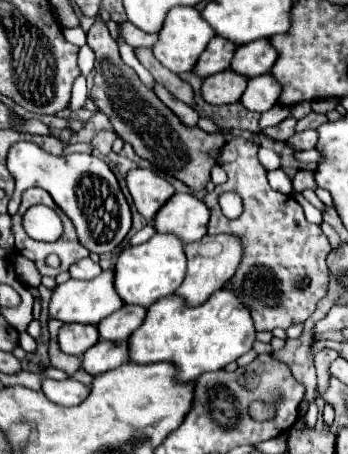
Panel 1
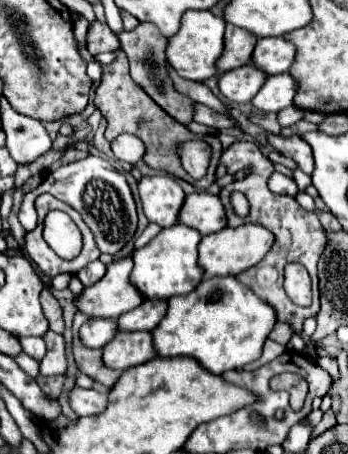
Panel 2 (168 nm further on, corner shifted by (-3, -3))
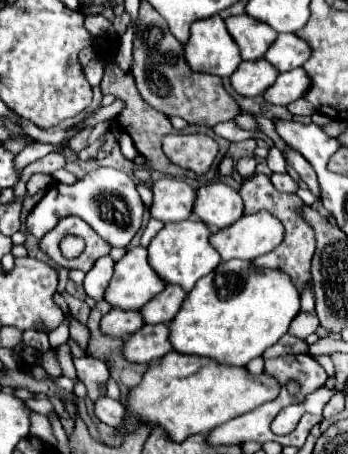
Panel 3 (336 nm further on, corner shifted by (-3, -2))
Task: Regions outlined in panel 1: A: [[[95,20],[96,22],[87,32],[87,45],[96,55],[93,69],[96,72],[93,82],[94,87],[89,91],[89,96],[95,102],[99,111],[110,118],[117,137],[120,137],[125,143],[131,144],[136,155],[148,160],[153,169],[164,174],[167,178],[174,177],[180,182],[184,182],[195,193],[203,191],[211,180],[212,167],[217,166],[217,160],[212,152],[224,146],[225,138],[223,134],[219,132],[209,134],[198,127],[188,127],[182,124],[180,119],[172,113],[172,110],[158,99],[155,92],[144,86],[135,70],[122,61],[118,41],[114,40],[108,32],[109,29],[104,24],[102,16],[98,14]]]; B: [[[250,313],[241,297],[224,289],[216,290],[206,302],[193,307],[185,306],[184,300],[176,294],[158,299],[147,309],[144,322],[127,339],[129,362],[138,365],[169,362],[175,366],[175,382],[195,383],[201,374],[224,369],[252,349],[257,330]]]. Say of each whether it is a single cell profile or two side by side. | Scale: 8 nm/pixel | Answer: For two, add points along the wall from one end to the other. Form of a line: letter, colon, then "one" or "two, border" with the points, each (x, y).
A: one
B: one

